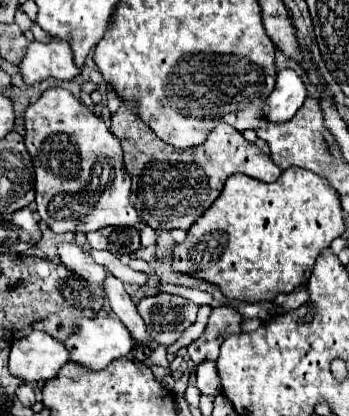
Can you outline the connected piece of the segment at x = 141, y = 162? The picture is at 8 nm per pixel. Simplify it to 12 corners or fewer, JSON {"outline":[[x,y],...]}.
{"outline":[[123,101],[111,117],[131,205],[189,229],[243,173],[281,169],[227,123],[203,145],[163,143]]}

